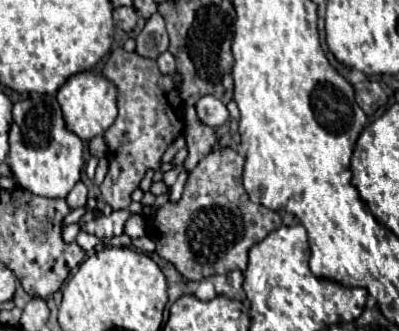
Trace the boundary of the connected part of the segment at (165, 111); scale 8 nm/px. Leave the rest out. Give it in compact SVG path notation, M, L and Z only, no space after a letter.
M124 49L112 51L102 69L102 75L118 83L118 117L114 125L104 133L110 171L100 185L100 191L104 201L112 209L128 209L132 191L138 189L146 171L160 169L162 155L166 153L170 143L184 131L184 105L176 91L178 75L162 75L156 61L144 59L136 53L126 53Z

